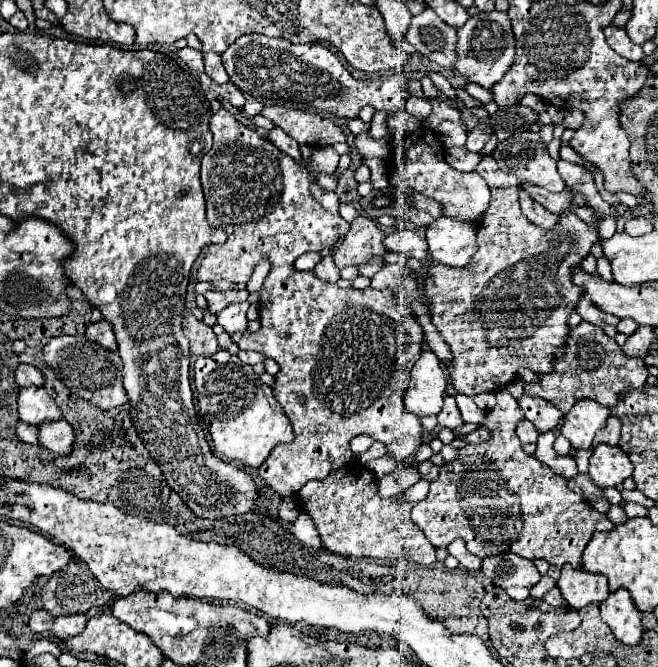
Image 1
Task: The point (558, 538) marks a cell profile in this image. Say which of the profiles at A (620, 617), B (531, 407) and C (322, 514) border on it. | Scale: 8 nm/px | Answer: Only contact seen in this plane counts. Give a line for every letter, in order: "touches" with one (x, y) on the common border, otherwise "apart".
A: apart
B: touches (521, 408)
C: touches (420, 528)

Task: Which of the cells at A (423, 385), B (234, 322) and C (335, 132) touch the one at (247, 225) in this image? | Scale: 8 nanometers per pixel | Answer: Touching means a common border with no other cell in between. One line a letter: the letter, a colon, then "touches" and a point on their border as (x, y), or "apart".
A: touches (410, 373)
B: touches (238, 330)
C: touches (324, 146)

